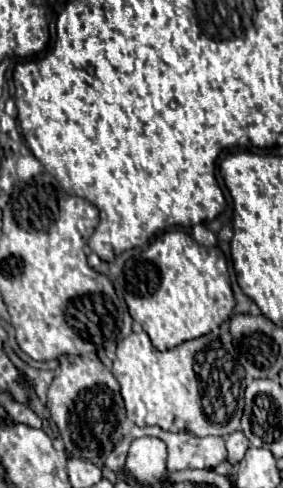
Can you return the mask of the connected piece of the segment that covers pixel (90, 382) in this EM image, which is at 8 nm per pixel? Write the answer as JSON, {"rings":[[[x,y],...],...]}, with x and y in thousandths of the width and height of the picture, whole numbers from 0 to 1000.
{"rings":[[[212,730],[212,754],[170,799],[170,840],[226,902],[233,926],[297,939],[360,959],[375,930],[431,902],[431,869],[445,861],[424,791],[396,762],[353,738],[297,742],[283,730]]]}

